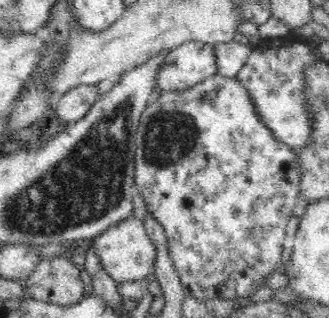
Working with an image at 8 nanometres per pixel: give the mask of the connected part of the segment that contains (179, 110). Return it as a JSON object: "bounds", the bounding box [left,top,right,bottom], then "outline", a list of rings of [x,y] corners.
{"bounds":[135,73,301,300],"outline":[[[217,73],[183,92],[163,92],[159,99],[151,101],[141,115],[139,131],[135,133],[135,145],[137,146],[135,149],[135,185],[138,194],[145,202],[146,210],[157,218],[165,230],[169,256],[177,268],[177,274],[181,277],[185,295],[201,300],[214,297],[221,299],[245,297],[247,299],[255,295],[265,277],[273,271],[278,271],[282,264],[280,257],[283,253],[286,227],[293,216],[293,209],[297,205],[297,194],[300,190],[301,169],[293,147],[273,138],[271,130],[259,118],[259,112],[253,100],[249,98],[249,93],[236,77],[230,78]]]}

